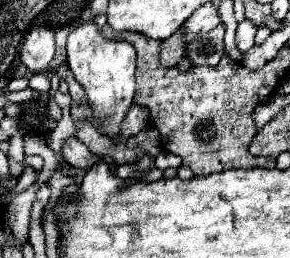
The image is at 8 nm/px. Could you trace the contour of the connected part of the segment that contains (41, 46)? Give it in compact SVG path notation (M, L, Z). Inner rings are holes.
M43 24L31 26L19 50L21 62L33 72L43 72L43 68L53 60L53 54L55 54L53 30Z

